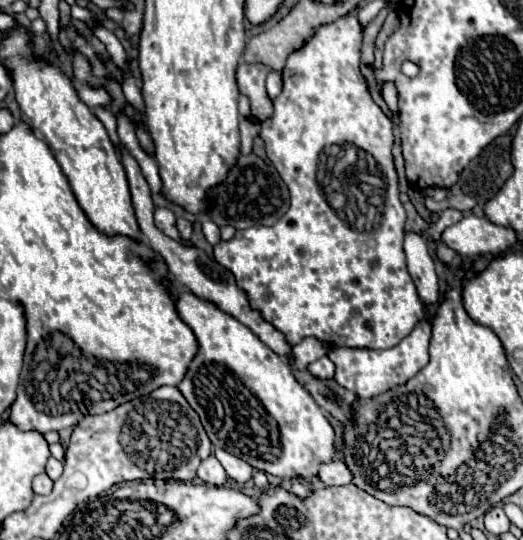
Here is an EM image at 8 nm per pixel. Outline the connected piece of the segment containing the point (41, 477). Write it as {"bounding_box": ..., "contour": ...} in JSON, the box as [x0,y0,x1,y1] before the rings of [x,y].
{"bounding_box":[32,474,52,494],"contour":[[[38,474],[36,478],[34,478],[34,484],[32,484],[32,490],[36,492],[36,494],[50,494],[50,490],[52,490],[52,480],[46,476],[46,474]]]}

